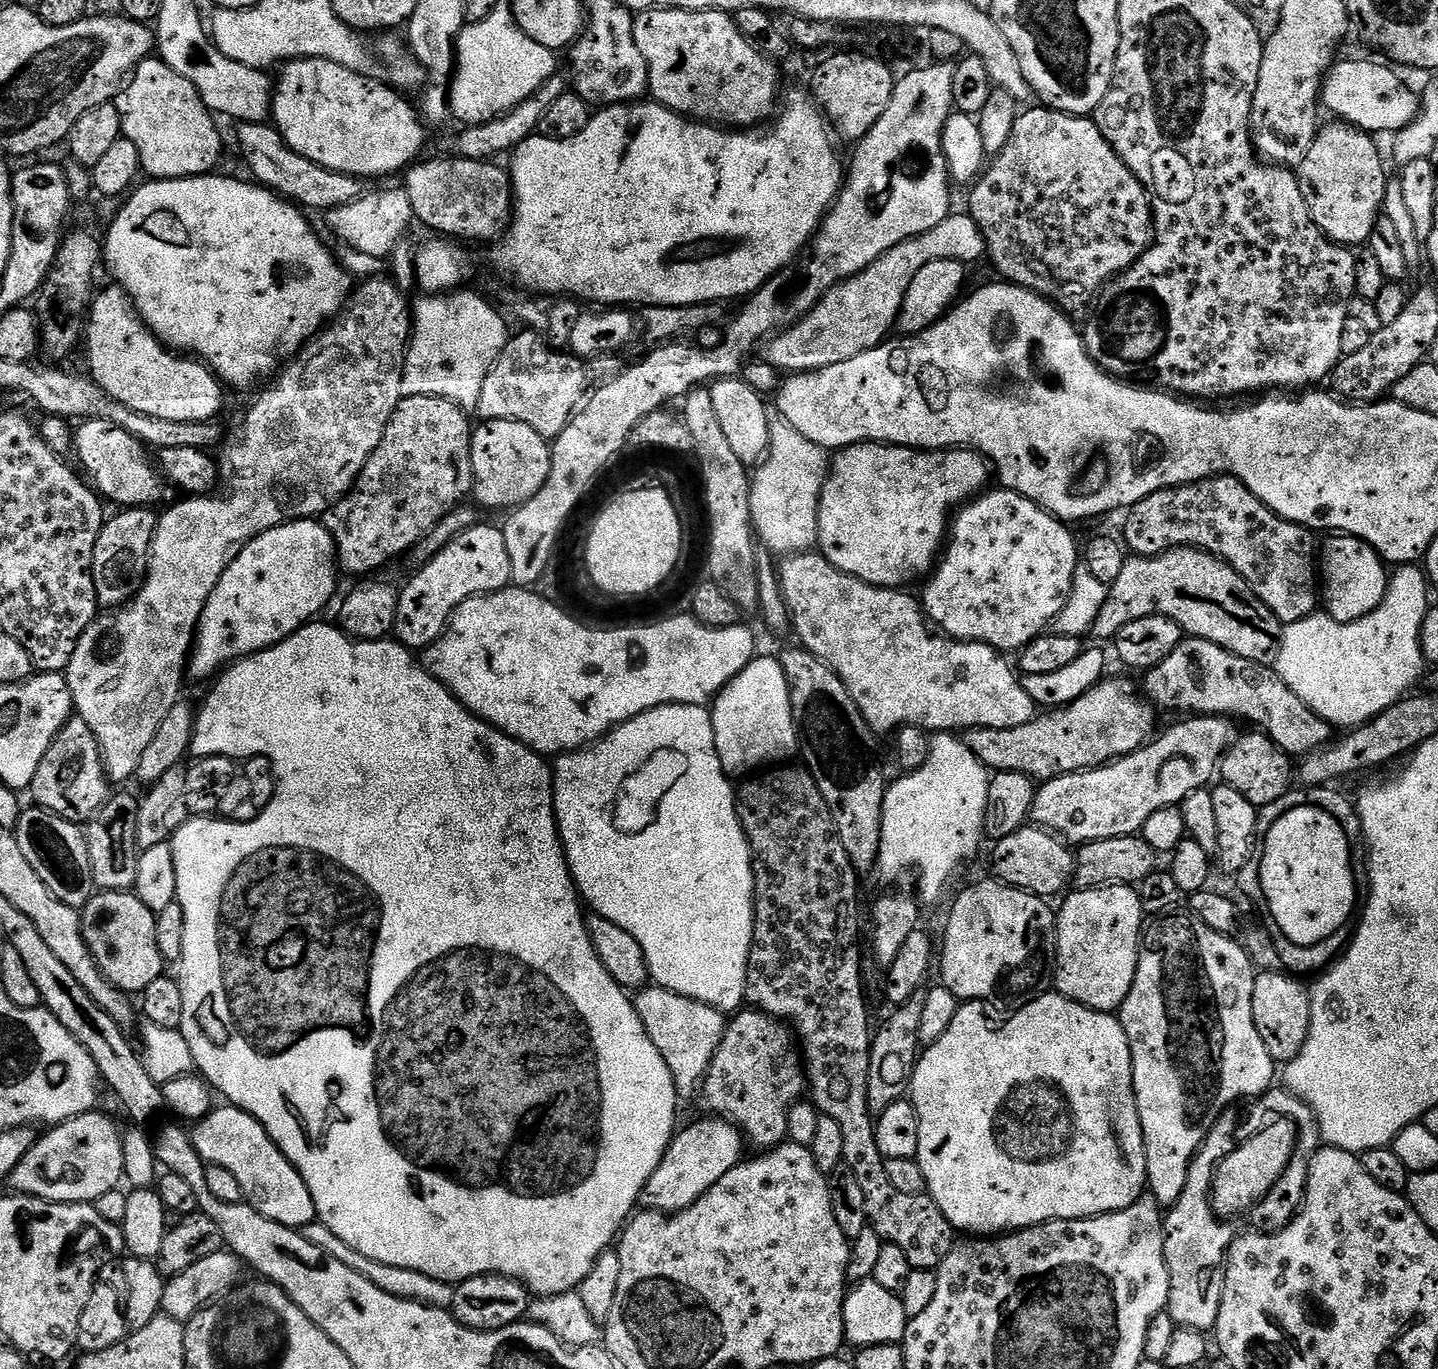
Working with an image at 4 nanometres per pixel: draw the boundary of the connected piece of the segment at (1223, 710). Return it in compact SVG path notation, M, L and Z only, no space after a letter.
M1185 639L1145 676L1148 677L1144 680L1144 688L1142 684L1143 695L1157 709L1177 708L1184 712L1180 714L1249 720L1250 725L1267 733L1281 751L1292 758L1303 758L1323 748L1334 736L1332 725L1313 714L1275 670L1238 658L1214 642Z

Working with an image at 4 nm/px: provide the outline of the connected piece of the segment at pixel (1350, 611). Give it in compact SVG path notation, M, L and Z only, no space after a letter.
M1332 534L1325 540L1318 548L1318 568L1322 573L1322 600L1328 603L1327 615L1343 624L1361 620L1384 601L1390 579L1386 565L1365 540L1356 536Z

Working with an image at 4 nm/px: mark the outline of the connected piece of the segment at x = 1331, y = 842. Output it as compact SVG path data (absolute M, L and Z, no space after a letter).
M1296 808L1278 818L1262 841L1264 857L1259 867L1263 903L1268 903L1267 915L1278 924L1286 938L1298 944L1316 944L1339 928L1345 927L1356 908L1355 876L1352 873L1352 854L1342 826L1320 808Z

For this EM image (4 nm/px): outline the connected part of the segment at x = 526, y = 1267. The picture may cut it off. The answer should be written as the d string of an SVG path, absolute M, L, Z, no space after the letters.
M320 623L305 624L282 643L229 664L219 673L204 705L199 705L196 713L191 755L196 758L230 755L240 760L250 754L262 756L271 764L272 777L276 779L276 799L268 812L264 812L264 816L260 816L256 824L248 824L248 828L228 828L228 824L204 824L197 818L186 820L176 828L171 837L176 903L182 906L186 918L186 934L182 938L182 955L178 961L178 979L182 990L182 1026L178 1031L186 1038L186 1046L190 1046L195 1071L219 1095L221 1092L231 1107L248 1112L264 1127L278 1150L282 1150L282 1154L286 1154L288 1161L302 1174L310 1190L310 1198L314 1198L316 1220L326 1225L335 1236L342 1238L346 1246L358 1250L358 1254L366 1254L366 1258L374 1258L374 1262L382 1262L386 1266L418 1270L418 1274L438 1278L453 1286L475 1276L509 1276L512 1280L519 1280L536 1298L557 1296L579 1289L586 1274L594 1270L594 1262L613 1247L634 1209L641 1203L646 1182L650 1174L654 1174L658 1162L662 1162L664 1152L673 1138L677 1127L678 1103L674 1078L666 1062L662 1062L658 1046L650 1042L650 1034L646 1034L646 1026L642 1026L642 1018L638 1018L636 1013L633 997L618 982L614 982L614 978L610 978L606 966L602 966L590 942L586 912L577 893L572 871L568 869L564 845L560 843L560 829L556 826L556 808L552 804L552 768L549 761L533 748L527 748L505 732L499 732L465 708L441 680L431 676L424 669L423 663L417 657L415 660L412 657L415 655L395 639L354 640L340 631L335 623Z

